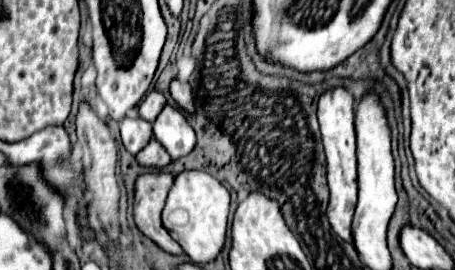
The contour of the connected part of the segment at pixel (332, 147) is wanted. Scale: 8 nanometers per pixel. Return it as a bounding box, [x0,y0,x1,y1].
[318,87,356,243]

